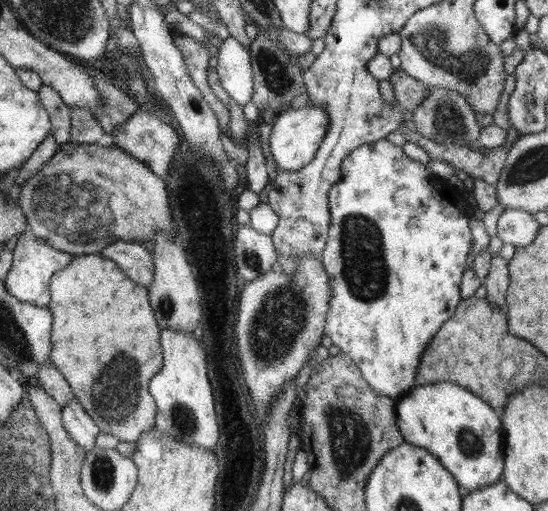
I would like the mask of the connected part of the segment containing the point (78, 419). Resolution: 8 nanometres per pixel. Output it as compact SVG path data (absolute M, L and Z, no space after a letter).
M72 399L61 408L62 424L66 432L89 453L95 447L96 435L101 431L98 425L86 414L77 399Z

